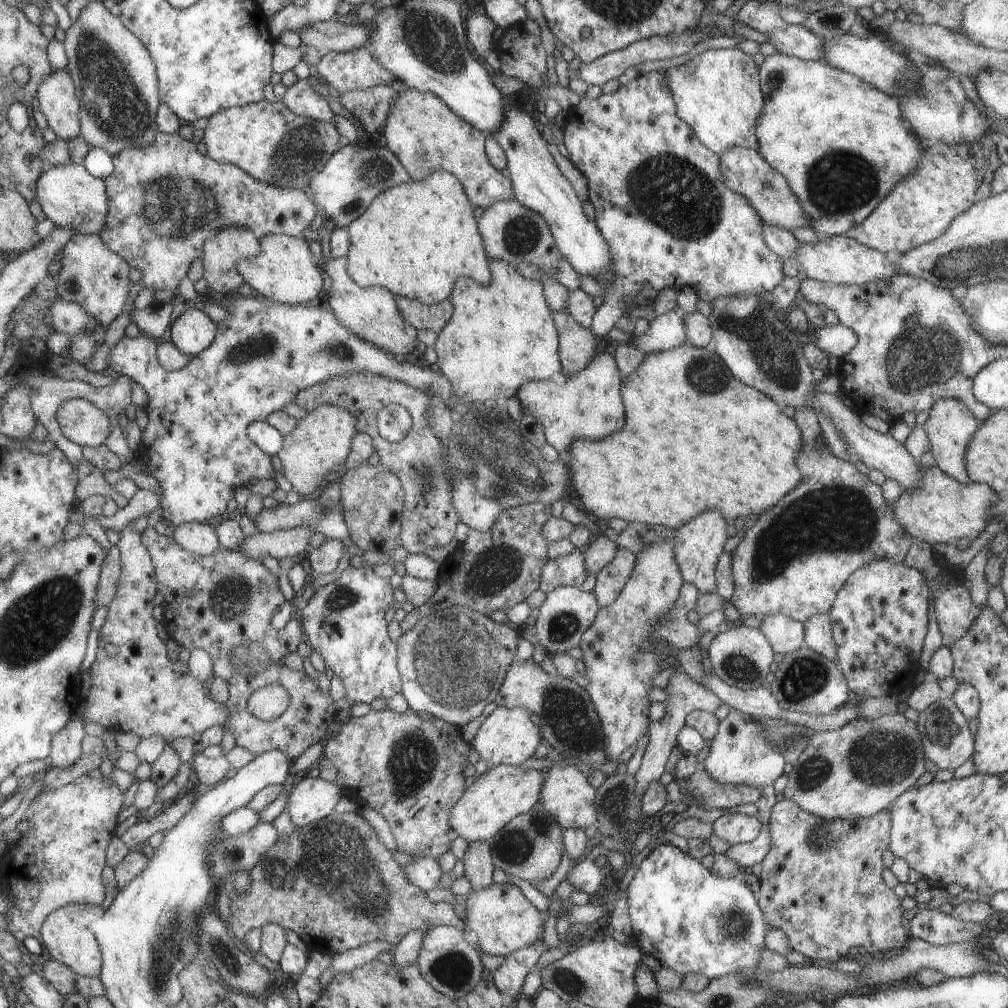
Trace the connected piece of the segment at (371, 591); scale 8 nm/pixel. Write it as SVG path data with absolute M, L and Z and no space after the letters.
M351 565L342 571L341 576L313 592L310 599L302 603L304 608L295 612L305 642L316 650L323 659L326 668L340 676L344 686L344 696L351 706L356 702L369 704L374 698L389 698L402 690L400 674L395 668L395 644L387 636L387 624L383 622L383 610L393 600L393 590L385 577L375 576L372 567L354 568Z

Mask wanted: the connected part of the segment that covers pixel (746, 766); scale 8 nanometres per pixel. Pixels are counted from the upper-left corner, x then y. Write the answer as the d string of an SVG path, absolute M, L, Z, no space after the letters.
M727 709L727 713L718 721L718 734L712 738L710 750L706 758L701 762L701 768L721 784L747 785L752 787L764 787L771 785L783 772L783 757L778 749L762 736L767 726L759 723L755 718L748 717L745 713Z

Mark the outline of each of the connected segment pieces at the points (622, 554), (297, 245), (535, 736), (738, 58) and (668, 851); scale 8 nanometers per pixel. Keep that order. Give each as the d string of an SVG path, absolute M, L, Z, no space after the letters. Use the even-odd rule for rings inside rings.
M617 548L614 558L596 572L592 593L599 607L607 606L618 597L630 576L635 559L632 552Z
M268 234L259 239L258 245L260 249L255 256L240 258L237 262L239 274L257 296L288 305L303 305L319 294L323 286L320 268L315 266L316 258L311 256L309 246L301 236Z
M496 707L480 725L471 741L480 759L487 769L497 765L519 765L523 760L533 755L533 750L539 744L539 728L529 720L529 714L521 707Z
M736 48L708 49L682 64L665 70L661 69L658 72L662 74L663 80L674 97L678 117L691 127L703 146L718 155L731 147L756 150L758 137L755 134L755 125L765 98L761 98L758 66L755 66L755 62L751 60L751 55Z
M663 843L649 852L636 868L626 888L625 902L635 946L645 954L649 964L669 967L677 982L687 972L699 973L710 981L743 967L756 968L759 949L764 948L765 922L761 907L742 878L715 876L683 850L671 843Z

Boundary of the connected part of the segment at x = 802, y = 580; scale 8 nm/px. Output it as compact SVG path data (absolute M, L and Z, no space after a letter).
M798 407L794 410L793 419L802 439L802 445L794 456L801 481L791 489L791 494L779 498L754 520L746 532L741 532L738 545L730 551L733 590L728 599L740 615L761 617L781 613L805 622L812 614L825 613L830 608L838 590L854 570L877 559L903 563L913 537L893 518L891 504L881 496L881 488L875 486L867 475L859 474L853 460L839 459L830 449L820 449L821 429L811 407Z

